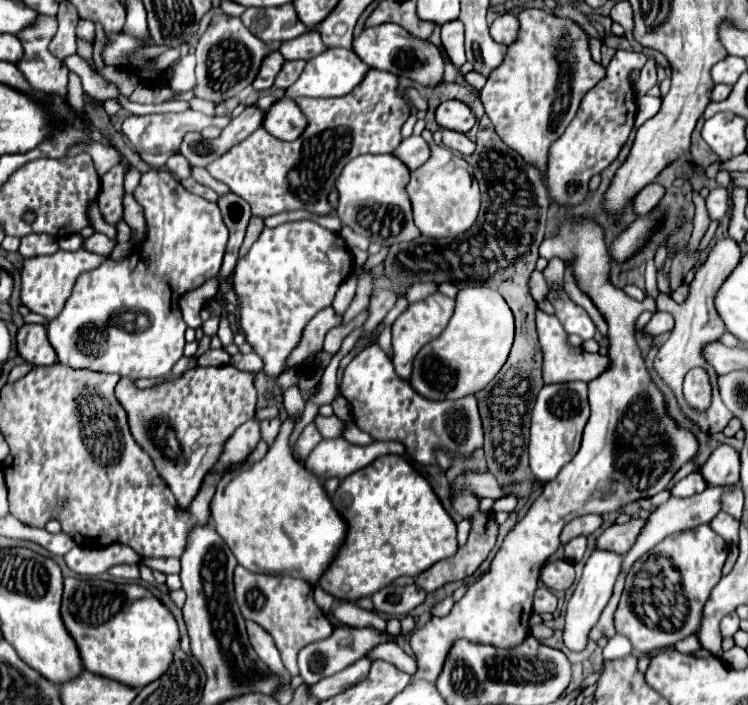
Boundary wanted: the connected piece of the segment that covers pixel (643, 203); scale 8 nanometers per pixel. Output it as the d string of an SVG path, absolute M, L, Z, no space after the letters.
M650 183L632 199L632 209L636 215L646 215L660 203L662 197L664 197L664 187L658 183Z

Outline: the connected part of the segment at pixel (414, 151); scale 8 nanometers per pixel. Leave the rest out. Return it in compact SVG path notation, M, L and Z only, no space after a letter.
M412 135L412 137L404 139L404 141L396 147L396 151L394 151L392 155L396 155L404 165L408 165L410 171L414 171L414 169L418 169L424 161L428 161L430 149L428 149L428 143L426 143L422 137Z

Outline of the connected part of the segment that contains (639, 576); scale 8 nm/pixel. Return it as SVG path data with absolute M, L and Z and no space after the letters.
M698 525L696 529L668 535L644 553L628 571L628 581L614 613L616 633L628 637L636 653L652 653L660 647L672 647L680 639L696 633L702 607L714 585L720 581L726 557L728 545L710 529L710 525Z

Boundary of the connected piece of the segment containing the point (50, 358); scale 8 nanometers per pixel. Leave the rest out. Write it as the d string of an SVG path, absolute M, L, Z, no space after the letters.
M22 325L16 333L16 349L18 355L30 363L30 365L54 365L56 363L56 355L54 349L48 345L48 335L44 333L44 325Z

